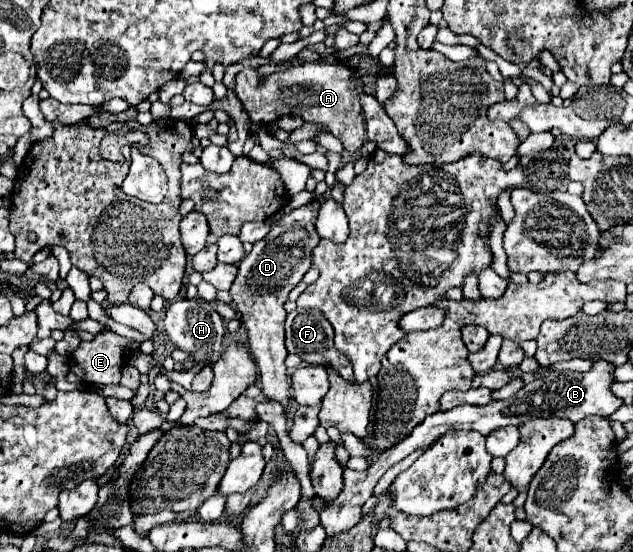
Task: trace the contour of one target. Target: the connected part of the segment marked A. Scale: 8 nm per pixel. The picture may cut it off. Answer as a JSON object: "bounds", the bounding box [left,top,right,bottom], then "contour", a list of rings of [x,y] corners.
{"bounds":[236,63,366,153],"contour":[[[304,63],[272,75],[258,75],[256,67],[246,67],[236,75],[236,93],[248,111],[250,119],[258,125],[268,125],[284,115],[302,117],[324,125],[334,137],[344,143],[348,153],[354,153],[366,141],[366,127],[358,97],[350,93],[350,69],[344,63]]]}

